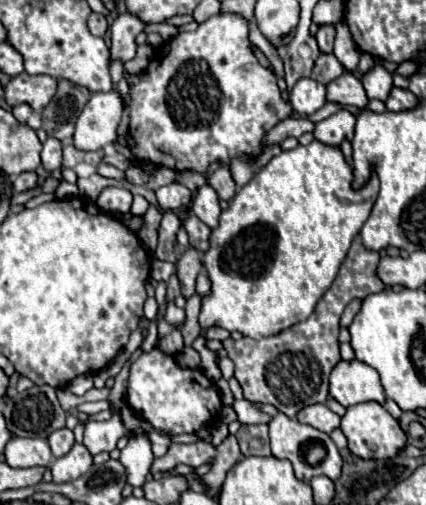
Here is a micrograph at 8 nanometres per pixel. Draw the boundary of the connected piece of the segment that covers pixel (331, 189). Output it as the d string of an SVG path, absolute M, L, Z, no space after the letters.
M313 140L307 146L283 150L273 156L237 194L219 216L219 226L211 230L209 250L203 254L203 266L211 280L211 292L201 298L201 328L221 326L237 330L249 338L267 338L287 330L313 312L319 298L331 288L343 258L371 214L379 192L375 174L361 190L351 188L353 170L339 148Z

